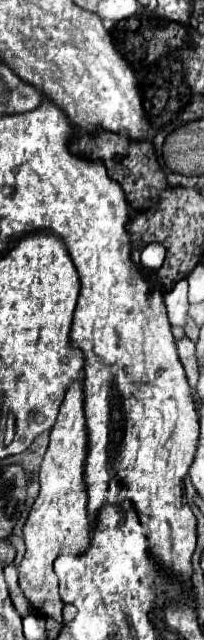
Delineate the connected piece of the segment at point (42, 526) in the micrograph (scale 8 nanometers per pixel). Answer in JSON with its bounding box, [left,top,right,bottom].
[18,379,90,623]

